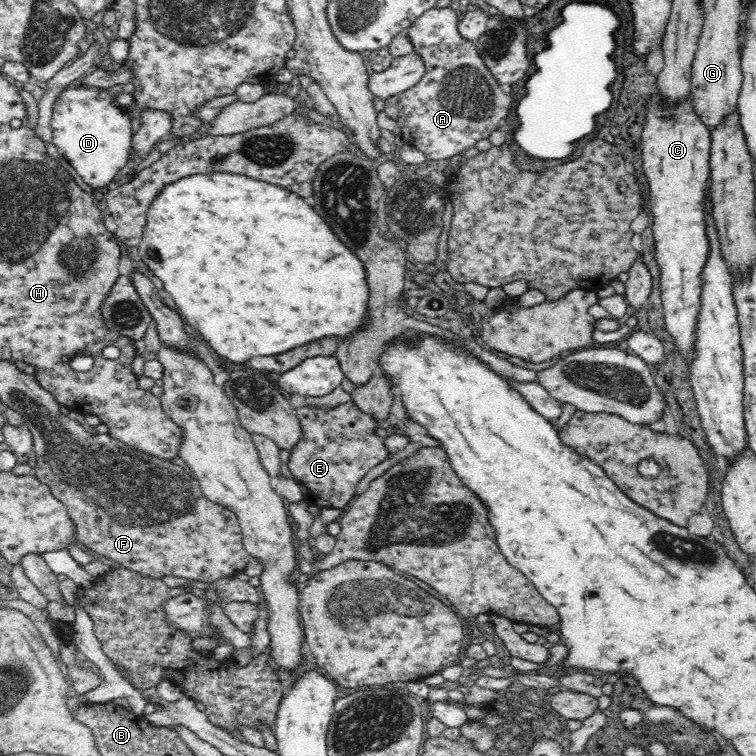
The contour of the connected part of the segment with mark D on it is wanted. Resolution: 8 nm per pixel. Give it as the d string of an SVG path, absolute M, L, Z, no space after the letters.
M72 87L57 98L51 118L53 144L92 190L107 187L131 156L130 118L105 89Z

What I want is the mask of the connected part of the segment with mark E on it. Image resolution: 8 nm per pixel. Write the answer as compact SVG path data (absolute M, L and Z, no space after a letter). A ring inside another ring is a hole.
M354 399L345 401L344 404L327 406L324 404L307 404L295 409L297 417L303 425L304 440L294 452L291 452L289 469L294 475L300 489L304 492L305 501L319 508L327 507L344 510L354 498L354 491L359 482L372 468L387 460L390 453L385 448L385 439L376 434L378 417L371 412L364 412Z

